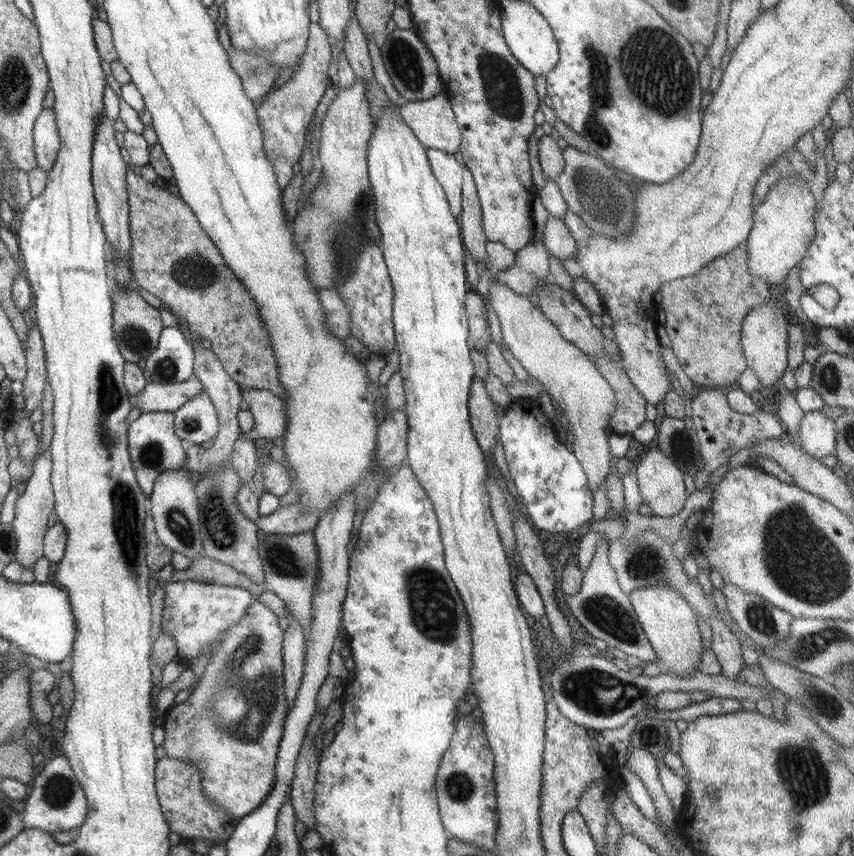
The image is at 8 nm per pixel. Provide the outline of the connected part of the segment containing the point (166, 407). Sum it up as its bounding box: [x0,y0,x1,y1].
[132,375,204,413]

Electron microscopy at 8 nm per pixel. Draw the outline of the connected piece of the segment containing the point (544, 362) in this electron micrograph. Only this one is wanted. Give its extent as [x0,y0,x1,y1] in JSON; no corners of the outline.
[488,280,616,492]

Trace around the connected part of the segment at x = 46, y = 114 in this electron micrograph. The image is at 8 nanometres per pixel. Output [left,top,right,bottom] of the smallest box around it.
[34,109,61,171]

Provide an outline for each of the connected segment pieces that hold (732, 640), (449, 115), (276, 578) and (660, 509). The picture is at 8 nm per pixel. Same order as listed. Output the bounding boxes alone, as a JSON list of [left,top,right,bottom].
[[710,616,746,680],[398,92,462,155],[258,531,319,643],[637,446,689,519]]

